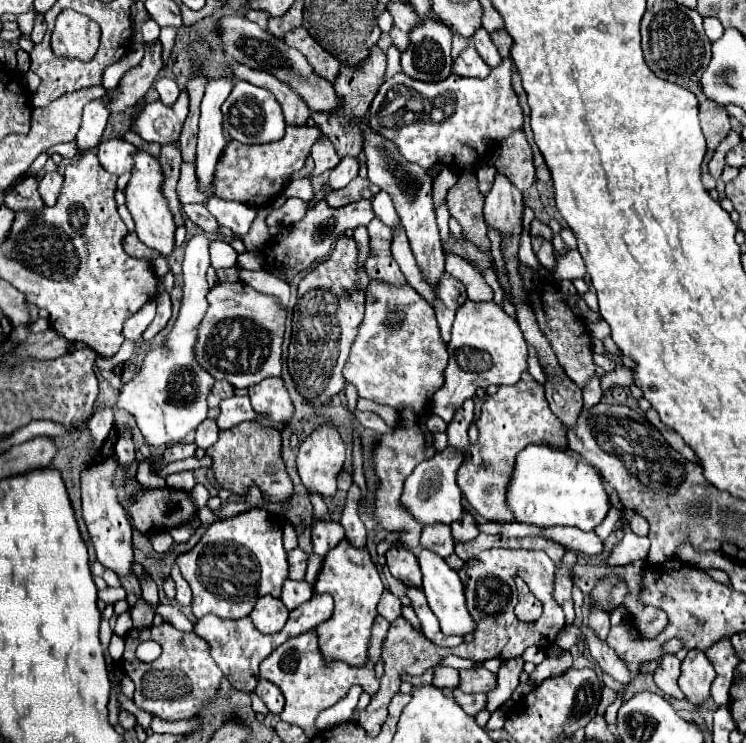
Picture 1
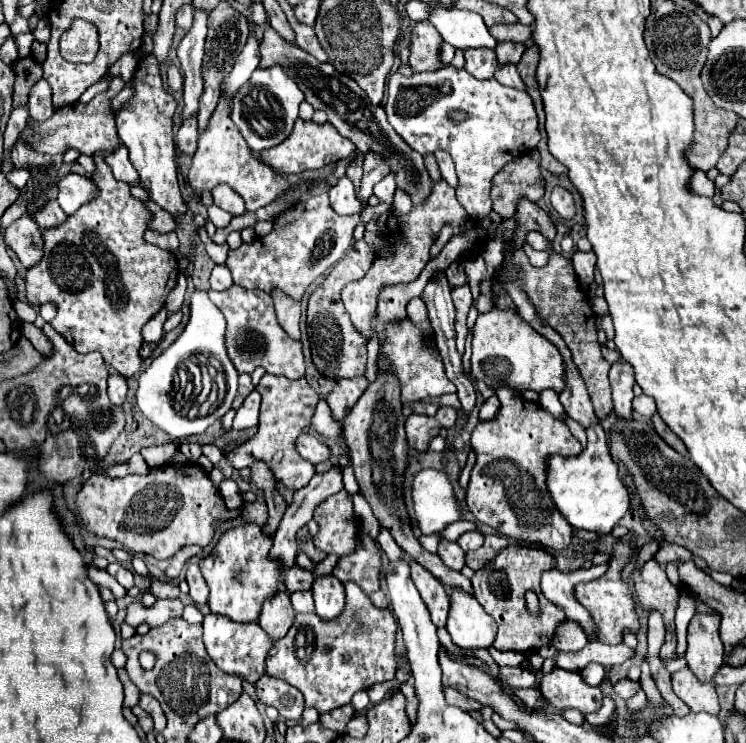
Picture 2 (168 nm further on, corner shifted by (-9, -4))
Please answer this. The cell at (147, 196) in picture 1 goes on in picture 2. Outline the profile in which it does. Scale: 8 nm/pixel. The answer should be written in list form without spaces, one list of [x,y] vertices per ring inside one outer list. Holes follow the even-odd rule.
[[[154,55],[146,57],[134,71],[136,95],[134,99],[116,113],[116,129],[118,137],[130,151],[130,161],[140,173],[140,187],[146,189],[150,201],[154,201],[160,209],[170,213],[176,221],[184,219],[188,207],[180,191],[176,161],[174,161],[174,137],[172,137],[172,115],[176,111],[176,101],[170,93],[166,93],[160,77],[158,63]]]

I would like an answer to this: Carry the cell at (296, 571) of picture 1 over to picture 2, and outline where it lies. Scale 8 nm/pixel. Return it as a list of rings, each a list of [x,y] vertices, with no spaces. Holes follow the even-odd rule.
[[[292,565],[290,569],[286,569],[284,583],[286,583],[286,589],[290,593],[292,591],[308,591],[308,589],[312,589],[314,573],[312,571],[306,571],[306,569],[298,567],[298,565]]]

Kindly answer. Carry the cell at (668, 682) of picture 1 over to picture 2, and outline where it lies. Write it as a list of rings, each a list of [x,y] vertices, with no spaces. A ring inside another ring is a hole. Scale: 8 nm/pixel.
[[[690,669],[672,673],[672,689],[694,713],[704,711],[710,715],[718,715],[720,707],[714,683],[700,683]]]

